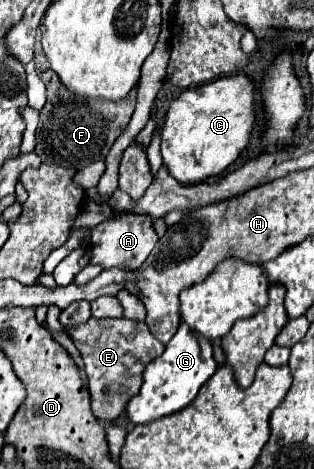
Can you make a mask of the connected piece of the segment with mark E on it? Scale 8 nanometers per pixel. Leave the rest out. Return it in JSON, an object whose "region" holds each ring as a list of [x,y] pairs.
{"region":[[[90,318],[78,326],[66,326],[64,332],[72,338],[82,354],[84,370],[92,394],[92,412],[98,420],[114,422],[132,396],[140,392],[144,368],[164,352],[164,344],[156,340],[144,322],[134,320],[98,320]]]}

